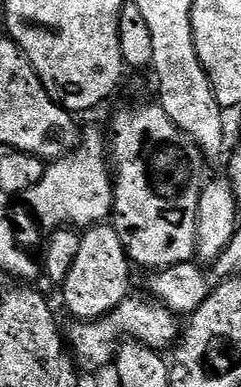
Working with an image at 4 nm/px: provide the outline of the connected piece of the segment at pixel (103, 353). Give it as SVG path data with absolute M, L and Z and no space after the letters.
M130 295L126 297L119 307L115 307L105 317L99 317L95 321L82 321L74 324L73 345L77 348L76 356L82 357L85 361L90 361L93 365L105 365L114 360L119 346L126 339L133 338L144 341L145 344L158 351L165 351L165 348L176 339L177 333L182 332L183 325L178 314L172 313L166 305L154 299L152 296L136 297Z

